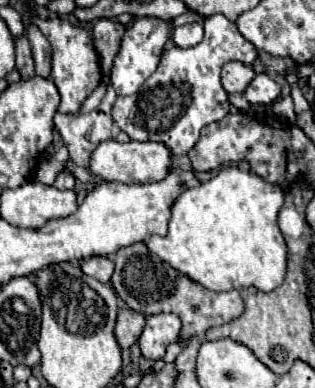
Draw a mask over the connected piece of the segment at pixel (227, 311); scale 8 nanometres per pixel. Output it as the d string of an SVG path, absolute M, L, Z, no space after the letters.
M135 243L123 247L115 253L115 273L111 283L117 295L137 313L155 315L155 313L175 313L183 321L181 337L203 337L209 327L225 325L237 319L243 313L243 301L237 289L217 293L211 291L187 275L181 275L171 265L155 261L155 255L149 253L145 243Z

